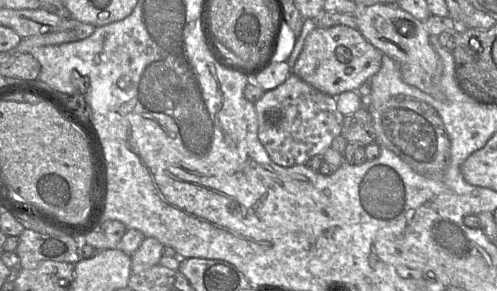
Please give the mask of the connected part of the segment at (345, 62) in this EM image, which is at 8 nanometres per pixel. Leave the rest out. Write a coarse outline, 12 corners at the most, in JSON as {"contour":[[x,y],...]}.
{"contour":[[316,27],[292,74],[333,97],[357,91],[383,53],[357,28]]}

